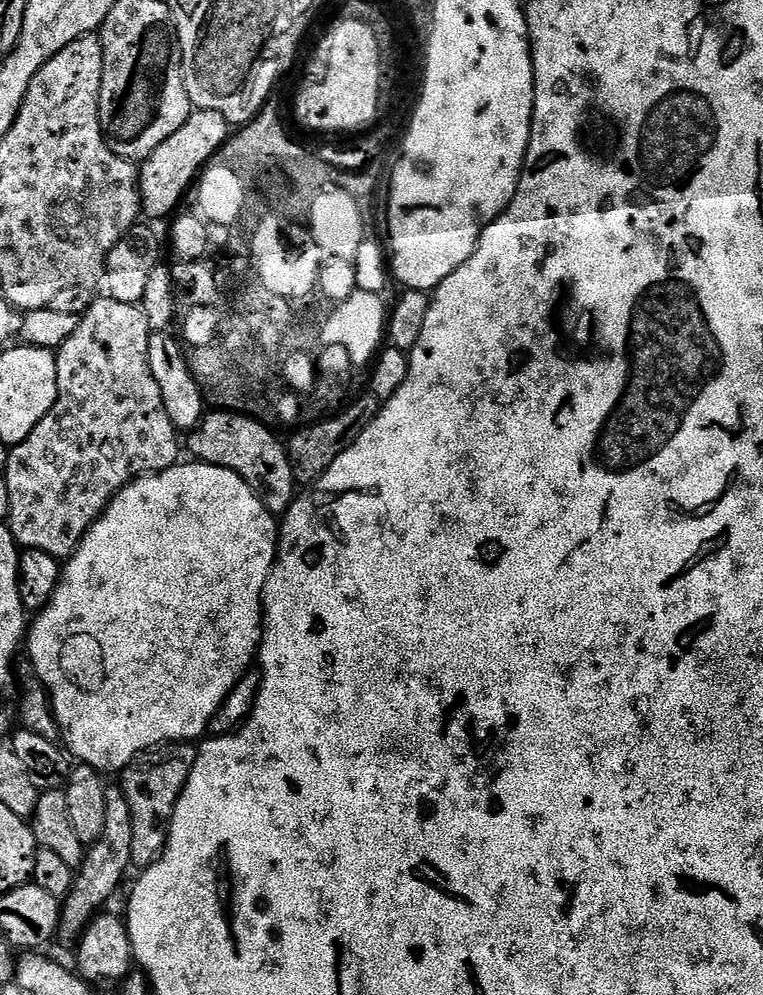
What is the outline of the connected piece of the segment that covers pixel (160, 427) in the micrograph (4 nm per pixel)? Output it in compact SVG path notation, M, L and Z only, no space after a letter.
M96 298L93 299L91 306L85 310L83 316L77 319L74 334L70 334L70 338L66 338L64 345L55 353L57 394L54 406L40 419L38 426L34 426L34 430L30 430L26 439L9 451L8 461L2 470L2 479L10 496L6 528L11 539L15 543L17 540L21 544L19 546L21 549L27 551L40 550L42 554L48 554L55 560L63 561L76 551L82 537L87 534L92 523L104 513L109 500L120 489L125 488L133 480L140 479L141 476L150 476L154 472L165 472L167 468L171 468L181 459L180 448L182 452L182 444L181 441L180 444L176 441L178 430L170 422L170 418L162 406L162 394L158 390L158 382L154 382L154 374L150 374L150 366L148 365L149 335L148 321L145 320L143 311L137 305Z

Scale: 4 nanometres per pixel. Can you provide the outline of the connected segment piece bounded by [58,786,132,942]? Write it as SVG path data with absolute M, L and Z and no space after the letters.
M108 786L104 789L106 804L106 822L102 826L102 834L85 851L84 860L72 881L72 889L63 897L58 927L59 939L79 939L80 933L87 927L94 913L97 913L102 904L106 903L112 892L116 891L124 878L124 871L129 871L132 855L130 854L130 838L132 837L132 819L130 808L119 787Z

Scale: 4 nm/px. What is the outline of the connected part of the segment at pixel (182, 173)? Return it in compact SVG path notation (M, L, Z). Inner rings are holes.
M205 108L193 111L182 130L170 134L170 138L166 138L166 142L162 142L162 146L158 146L158 150L150 153L139 165L138 189L143 215L153 216L156 220L162 219L163 216L171 217L177 211L175 208L179 206L184 191L191 184L193 187L202 169L224 147L229 136L230 125L225 116Z

